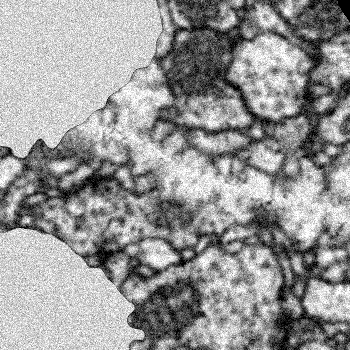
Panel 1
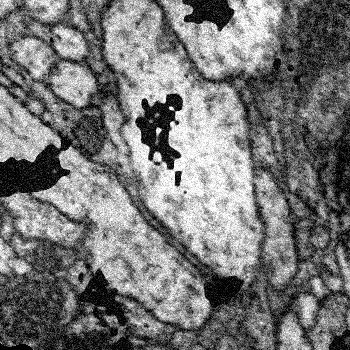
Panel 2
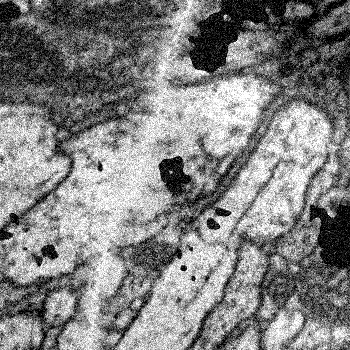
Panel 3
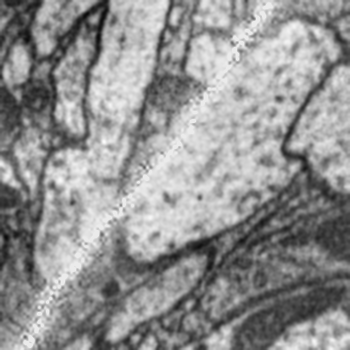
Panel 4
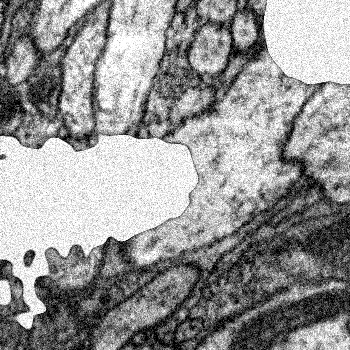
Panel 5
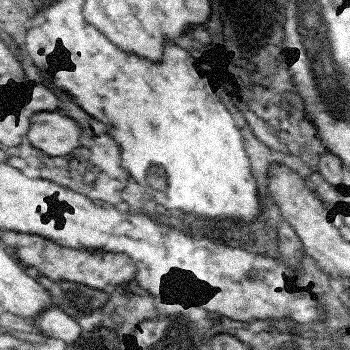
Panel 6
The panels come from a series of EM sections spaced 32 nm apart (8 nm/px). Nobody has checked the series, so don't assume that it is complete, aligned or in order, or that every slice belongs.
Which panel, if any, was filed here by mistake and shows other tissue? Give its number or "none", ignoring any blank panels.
1

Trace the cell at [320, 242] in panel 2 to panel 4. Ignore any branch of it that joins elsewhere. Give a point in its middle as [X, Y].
[192, 322]

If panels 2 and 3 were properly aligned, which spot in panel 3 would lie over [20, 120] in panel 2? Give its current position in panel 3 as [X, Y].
[147, 327]

